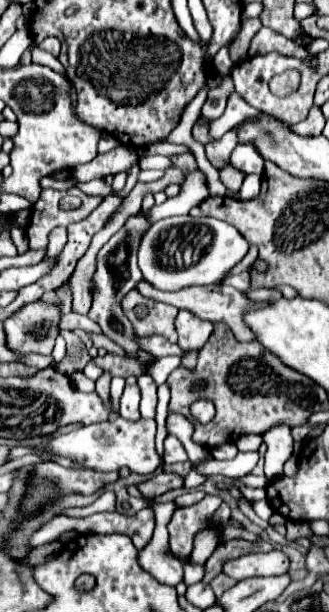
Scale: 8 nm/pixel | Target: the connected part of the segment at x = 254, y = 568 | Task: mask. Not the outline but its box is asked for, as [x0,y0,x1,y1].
[223,550,289,580]

